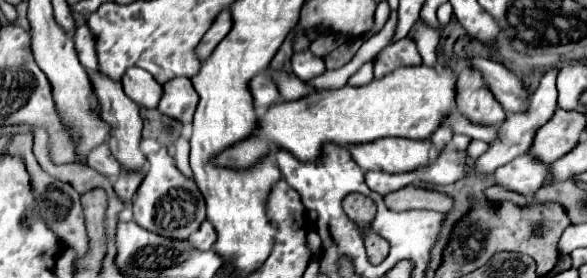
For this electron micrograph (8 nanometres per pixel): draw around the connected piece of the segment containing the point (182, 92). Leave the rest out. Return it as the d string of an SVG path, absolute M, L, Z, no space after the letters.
M173 78L171 82L163 84L163 96L157 108L163 114L187 124L193 120L197 100L197 92L189 78Z

